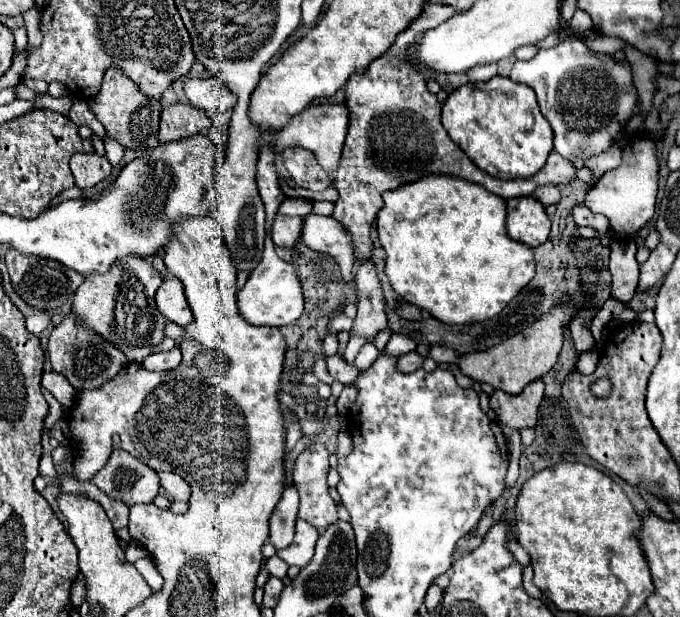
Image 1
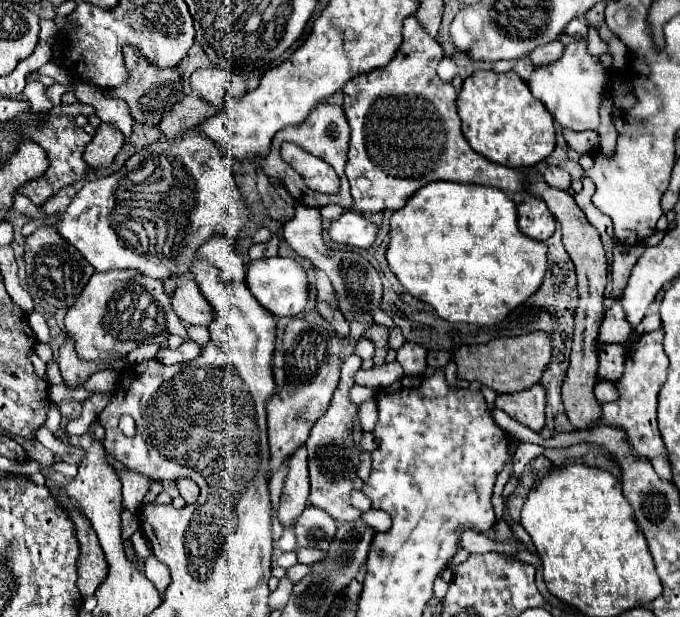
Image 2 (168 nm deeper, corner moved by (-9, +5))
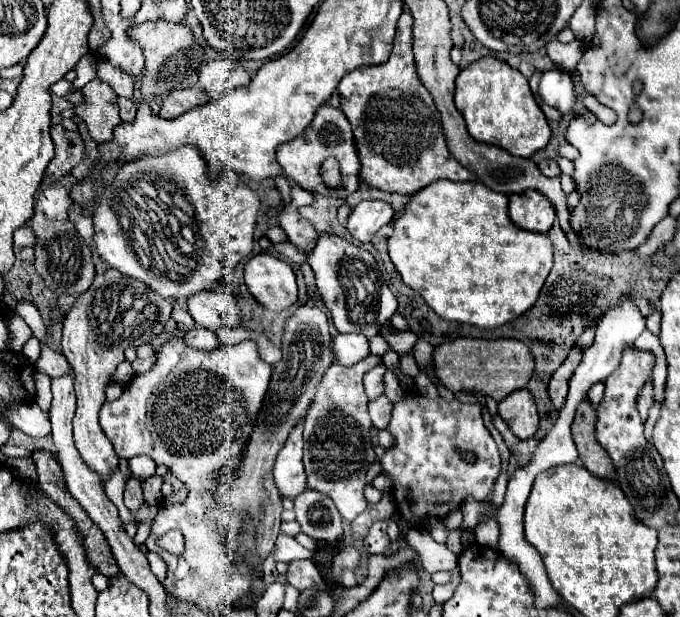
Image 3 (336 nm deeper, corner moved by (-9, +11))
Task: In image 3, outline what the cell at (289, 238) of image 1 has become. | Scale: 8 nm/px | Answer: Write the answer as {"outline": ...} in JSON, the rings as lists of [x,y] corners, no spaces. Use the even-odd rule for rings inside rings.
{"outline":[[[318,233],[314,249],[308,253],[308,263],[316,273],[316,287],[322,301],[332,313],[334,327],[340,333],[362,333],[374,337],[380,325],[388,323],[398,309],[398,301],[384,283],[374,255],[332,233]]]}

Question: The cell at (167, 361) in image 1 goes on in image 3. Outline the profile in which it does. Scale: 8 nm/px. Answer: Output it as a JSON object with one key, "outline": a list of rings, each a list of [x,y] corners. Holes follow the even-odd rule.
{"outline":[[[202,327],[190,329],[184,335],[184,343],[188,347],[192,347],[192,349],[208,349],[208,351],[220,345],[220,341],[216,339],[216,335],[212,331],[208,331],[208,329],[202,329]]]}

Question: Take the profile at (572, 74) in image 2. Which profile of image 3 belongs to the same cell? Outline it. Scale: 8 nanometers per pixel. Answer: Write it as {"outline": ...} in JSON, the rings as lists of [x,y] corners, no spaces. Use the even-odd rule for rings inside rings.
{"outline":[[[564,69],[544,71],[538,93],[546,105],[558,109],[562,115],[574,113],[576,93],[574,93],[572,75],[568,71],[564,71]]]}

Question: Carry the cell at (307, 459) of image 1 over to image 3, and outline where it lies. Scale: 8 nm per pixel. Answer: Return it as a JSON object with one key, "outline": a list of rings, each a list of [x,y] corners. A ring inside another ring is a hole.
{"outline":[[[364,357],[352,367],[332,365],[312,401],[312,409],[304,421],[304,467],[308,475],[308,487],[328,495],[346,521],[354,521],[364,509],[364,485],[366,467],[376,461],[372,445],[372,421],[368,417],[368,397],[362,387],[362,375],[380,363],[380,357]]]}

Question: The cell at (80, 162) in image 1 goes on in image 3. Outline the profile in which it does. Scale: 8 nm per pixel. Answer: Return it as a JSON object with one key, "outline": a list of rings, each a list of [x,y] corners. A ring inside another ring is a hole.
{"outline":[[[98,77],[82,87],[86,101],[76,107],[76,115],[86,121],[90,137],[96,143],[108,143],[114,137],[114,129],[122,123],[116,105],[116,93]]]}

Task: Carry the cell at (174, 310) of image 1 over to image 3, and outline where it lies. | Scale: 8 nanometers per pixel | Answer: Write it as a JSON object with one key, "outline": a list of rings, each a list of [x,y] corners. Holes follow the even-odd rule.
{"outline":[[[216,285],[188,297],[188,313],[198,325],[212,331],[242,325],[242,313],[230,295],[228,285]]]}

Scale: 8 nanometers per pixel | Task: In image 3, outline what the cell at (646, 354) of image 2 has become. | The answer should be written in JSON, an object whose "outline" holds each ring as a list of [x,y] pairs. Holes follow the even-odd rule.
{"outline":[[[650,377],[644,385],[644,389],[640,391],[640,397],[636,399],[636,409],[642,417],[642,421],[648,419],[648,413],[652,407],[654,407],[654,385],[652,385],[652,377]]]}

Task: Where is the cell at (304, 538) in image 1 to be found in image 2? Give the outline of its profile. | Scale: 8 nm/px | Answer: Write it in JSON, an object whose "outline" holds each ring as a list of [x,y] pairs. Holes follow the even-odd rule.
{"outline":[[[308,505],[302,515],[296,519],[296,535],[300,547],[316,547],[316,549],[328,549],[330,541],[336,535],[336,521],[324,511],[314,505]]]}

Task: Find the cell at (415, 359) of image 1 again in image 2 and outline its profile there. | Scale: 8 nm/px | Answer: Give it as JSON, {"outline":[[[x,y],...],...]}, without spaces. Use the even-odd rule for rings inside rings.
{"outline":[[[398,361],[394,363],[384,363],[380,367],[372,367],[372,369],[362,369],[356,373],[356,383],[358,385],[366,385],[366,387],[374,387],[374,389],[382,389],[382,387],[390,387],[394,381],[402,379],[404,371],[400,367]]]}

